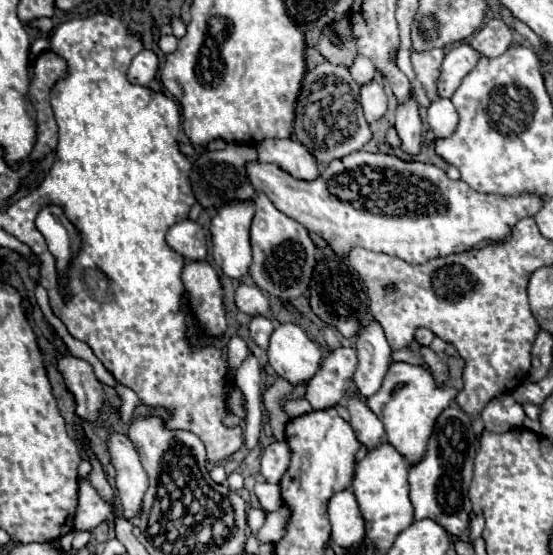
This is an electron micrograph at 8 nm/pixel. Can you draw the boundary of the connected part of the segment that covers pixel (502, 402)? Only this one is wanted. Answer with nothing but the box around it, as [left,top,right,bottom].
[481,394,525,434]

